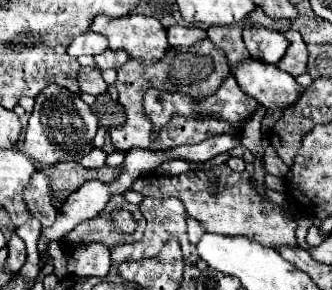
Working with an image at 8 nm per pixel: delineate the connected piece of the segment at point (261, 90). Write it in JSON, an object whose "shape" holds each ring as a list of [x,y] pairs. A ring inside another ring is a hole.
{"shape":[[[254,57],[232,65],[232,75],[246,95],[254,97],[260,105],[272,111],[286,109],[288,105],[296,103],[300,93],[304,91],[290,73],[284,73],[276,65],[264,63]]]}

